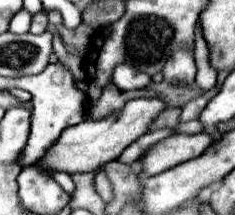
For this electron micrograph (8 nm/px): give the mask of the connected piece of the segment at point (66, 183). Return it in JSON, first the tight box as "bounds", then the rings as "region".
{"bounds":[51,172,75,196],"region":[[[54,172],[51,174],[52,177],[58,182],[58,184],[72,196],[75,190],[75,184],[71,178],[71,175],[64,172]]]}

